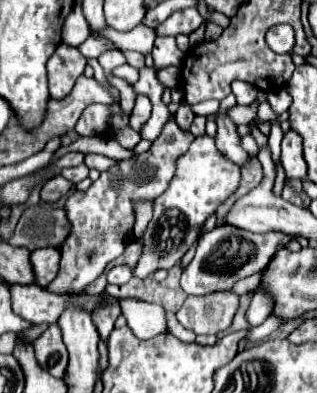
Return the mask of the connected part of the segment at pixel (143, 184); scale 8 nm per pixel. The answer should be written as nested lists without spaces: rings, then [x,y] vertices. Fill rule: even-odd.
[[[171,116],[147,152],[135,154],[127,160],[117,160],[109,170],[101,172],[89,190],[77,190],[67,198],[65,210],[73,232],[61,246],[59,276],[47,286],[51,292],[71,294],[85,290],[111,260],[123,254],[125,240],[133,234],[135,202],[155,200],[169,186],[175,176],[175,160],[187,152],[193,138],[195,136],[189,130],[183,130],[175,122],[175,116]]]

